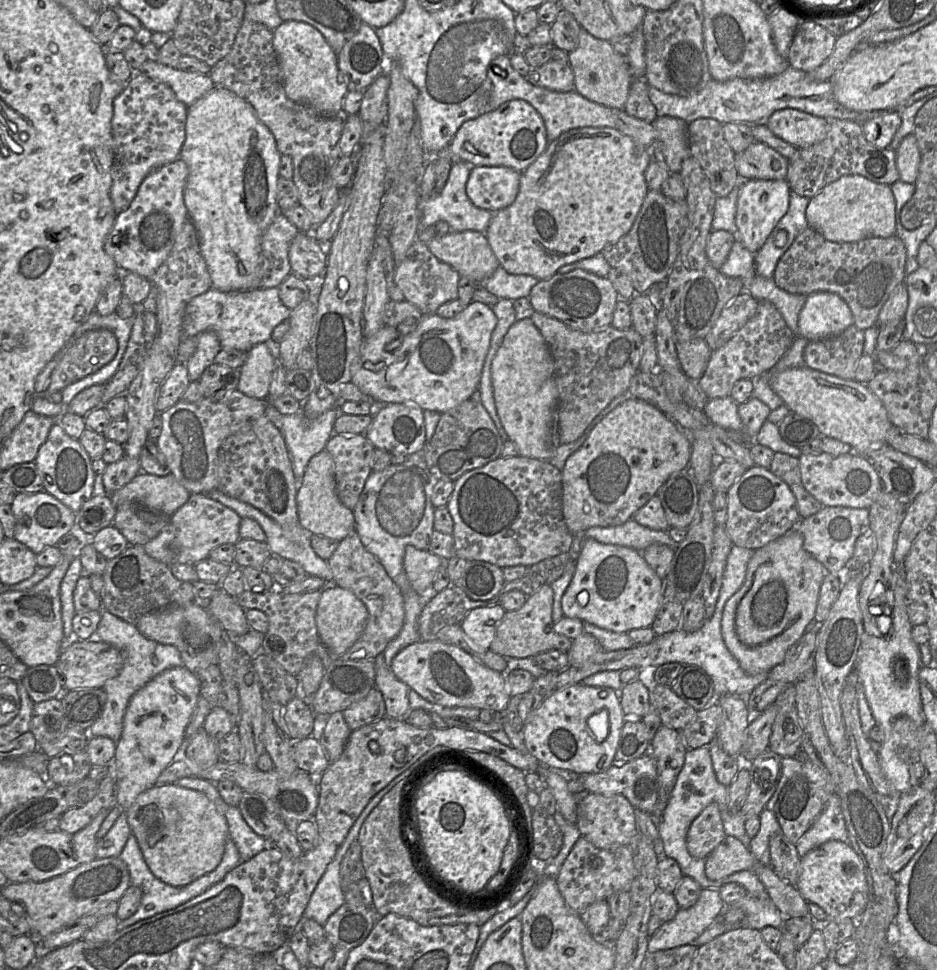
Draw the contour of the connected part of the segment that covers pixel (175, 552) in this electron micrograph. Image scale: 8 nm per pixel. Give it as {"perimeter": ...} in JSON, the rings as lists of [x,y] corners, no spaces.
{"perimeter":[[[190,494],[187,502],[177,509],[168,524],[143,547],[152,558],[166,565],[175,563],[195,565],[209,557],[215,547],[235,543],[241,539],[239,527],[241,517],[222,503],[212,500],[205,494]]]}

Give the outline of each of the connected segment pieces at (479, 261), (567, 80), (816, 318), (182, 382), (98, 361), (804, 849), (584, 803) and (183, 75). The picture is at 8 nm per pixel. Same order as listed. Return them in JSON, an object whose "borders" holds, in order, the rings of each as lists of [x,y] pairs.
{"borders":[[[[474,230],[449,231],[442,237],[435,236],[426,243],[426,246],[437,259],[450,265],[460,276],[467,277],[476,284],[481,284],[487,280],[500,265],[484,232]]],[[[550,59],[537,68],[531,68],[528,81],[538,87],[557,92],[574,90],[574,72],[569,63],[560,63]]],[[[830,292],[808,295],[798,318],[799,335],[809,341],[836,336],[853,324],[847,303]]],[[[177,362],[159,389],[155,403],[157,412],[162,413],[179,402],[190,383],[187,365]]],[[[110,330],[87,331],[67,350],[40,396],[61,392],[68,385],[97,372],[114,358],[117,348],[116,336]]],[[[831,794],[825,808],[796,842],[800,857],[830,840],[849,843],[848,831],[841,808],[840,798]]],[[[589,793],[577,805],[577,823],[582,837],[600,849],[628,846],[638,833],[635,808],[622,795]]],[[[146,60],[134,74],[141,74],[150,79],[167,84],[178,100],[187,107],[215,88],[207,74],[197,74],[178,70],[157,61]]]]}

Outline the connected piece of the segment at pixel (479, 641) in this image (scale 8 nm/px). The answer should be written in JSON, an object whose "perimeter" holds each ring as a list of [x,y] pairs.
{"perimeter":[[[501,604],[472,609],[460,623],[468,641],[478,649],[490,650],[497,625],[504,617]]]}

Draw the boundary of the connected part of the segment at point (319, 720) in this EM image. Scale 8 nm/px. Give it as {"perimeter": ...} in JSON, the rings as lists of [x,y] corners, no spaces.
{"perimeter":[[[335,712],[329,716],[315,715],[315,730],[311,736],[319,740],[329,764],[340,757],[350,734],[351,729],[345,722],[342,712]]]}

